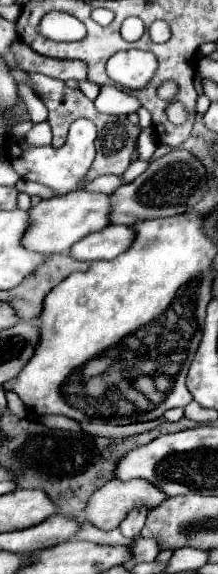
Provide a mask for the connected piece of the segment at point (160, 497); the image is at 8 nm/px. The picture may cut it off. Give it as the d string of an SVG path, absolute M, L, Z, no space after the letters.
M111 479L89 497L85 521L103 531L111 531L119 527L119 523L135 505L151 509L165 499L165 493L145 479L131 479L127 483Z

